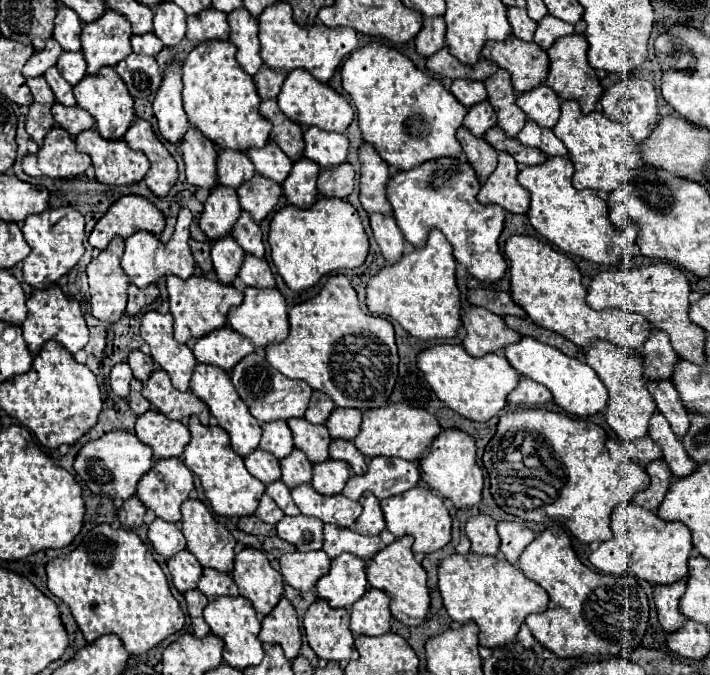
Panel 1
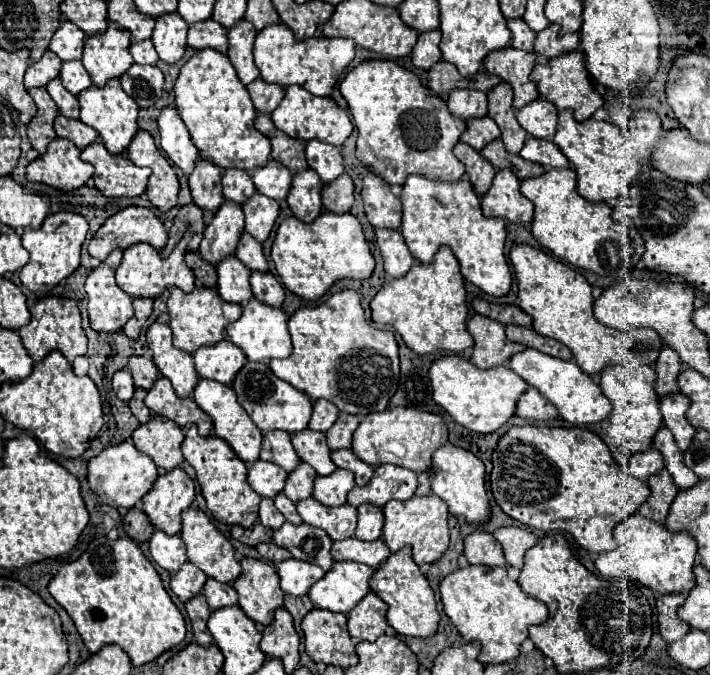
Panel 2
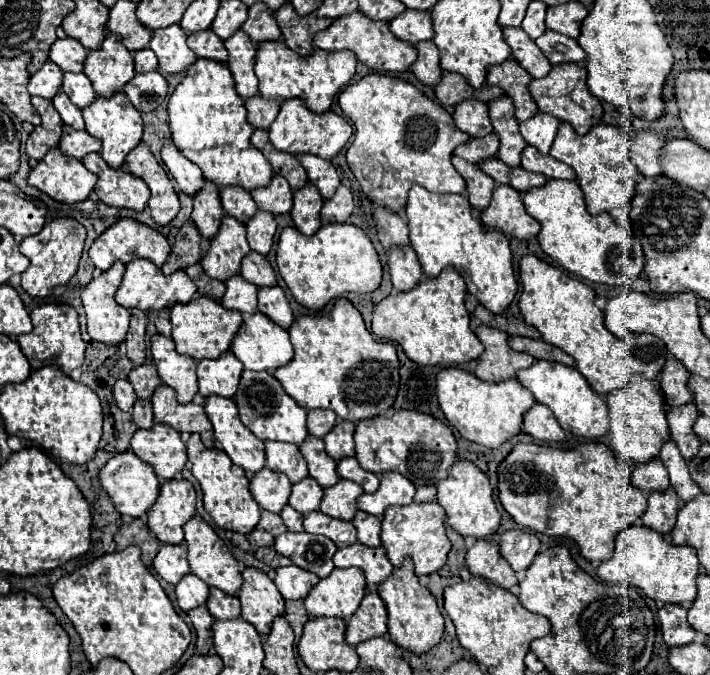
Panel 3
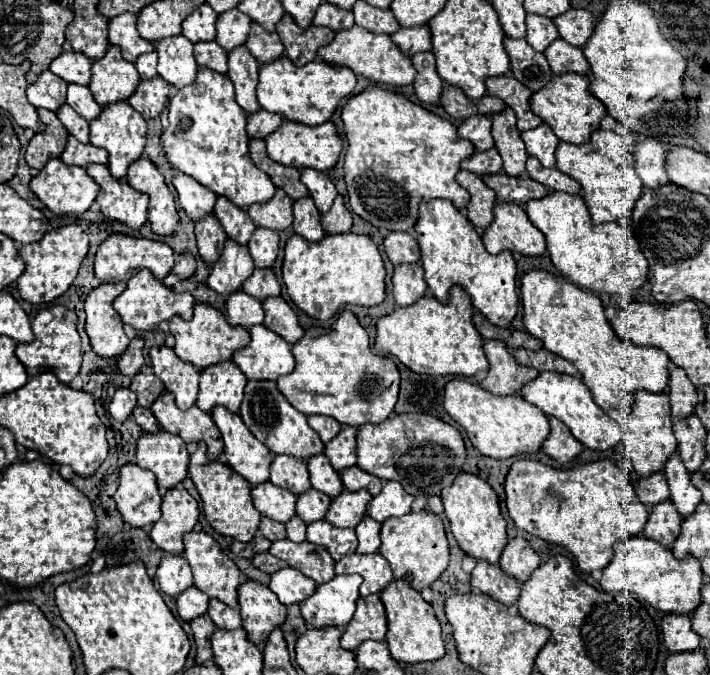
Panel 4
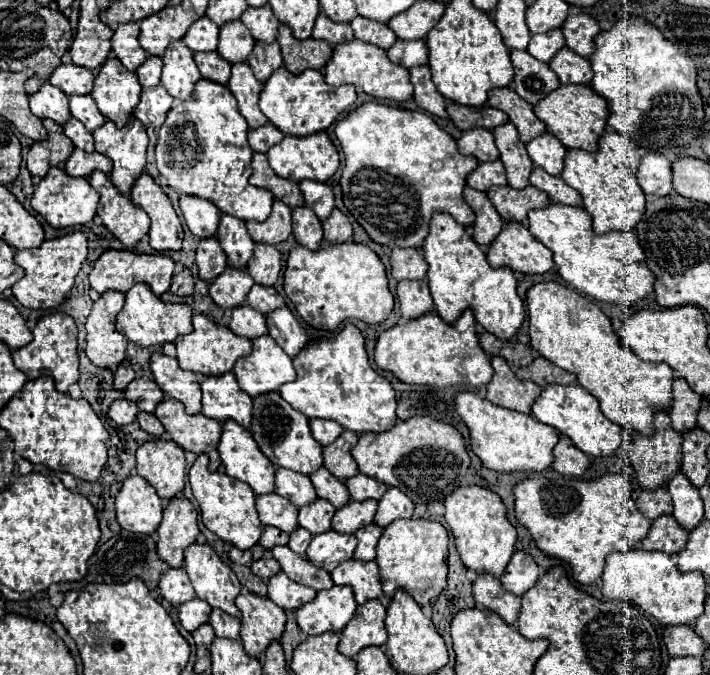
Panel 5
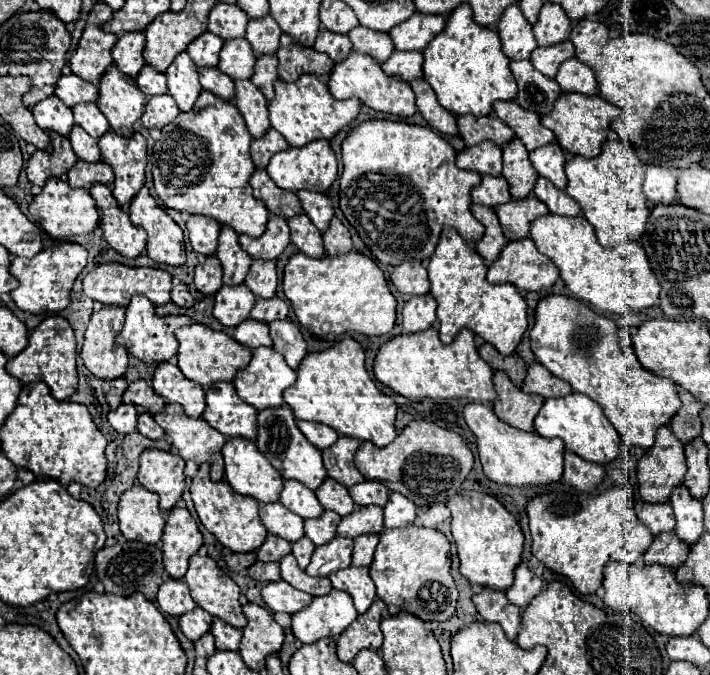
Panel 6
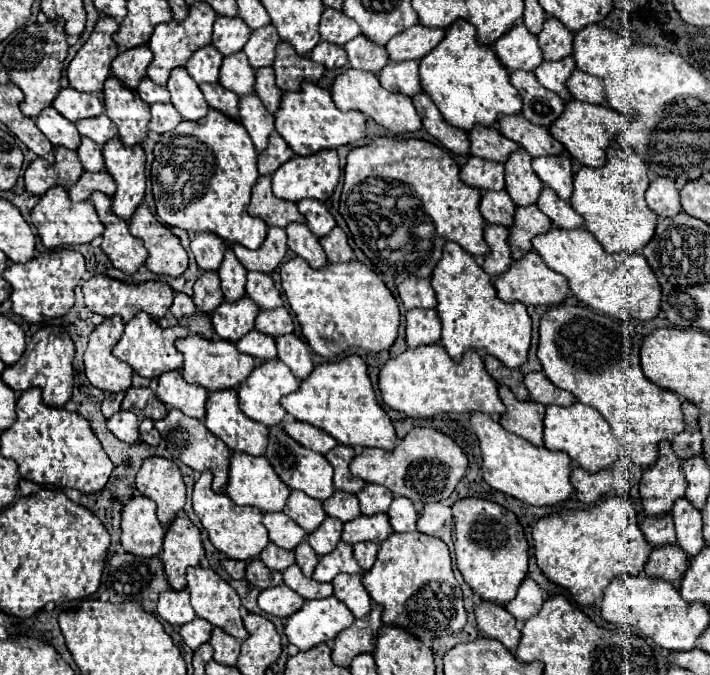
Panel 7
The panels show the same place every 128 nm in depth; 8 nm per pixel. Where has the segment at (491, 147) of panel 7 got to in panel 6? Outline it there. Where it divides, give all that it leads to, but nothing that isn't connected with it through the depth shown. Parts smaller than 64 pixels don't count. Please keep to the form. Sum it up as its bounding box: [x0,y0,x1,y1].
[458,114,516,148]

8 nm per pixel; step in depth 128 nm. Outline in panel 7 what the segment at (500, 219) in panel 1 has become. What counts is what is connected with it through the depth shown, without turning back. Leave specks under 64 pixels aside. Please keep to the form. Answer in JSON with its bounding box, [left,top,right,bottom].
[432,242,532,368]

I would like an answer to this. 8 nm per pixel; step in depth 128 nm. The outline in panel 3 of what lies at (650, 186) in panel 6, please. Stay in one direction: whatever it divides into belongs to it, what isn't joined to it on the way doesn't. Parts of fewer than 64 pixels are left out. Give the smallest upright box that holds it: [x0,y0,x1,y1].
[630,130,664,178]

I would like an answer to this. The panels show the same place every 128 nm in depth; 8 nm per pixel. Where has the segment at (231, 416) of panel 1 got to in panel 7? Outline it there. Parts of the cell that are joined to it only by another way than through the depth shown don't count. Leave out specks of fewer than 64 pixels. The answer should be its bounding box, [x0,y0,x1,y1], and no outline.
[226,454,290,512]

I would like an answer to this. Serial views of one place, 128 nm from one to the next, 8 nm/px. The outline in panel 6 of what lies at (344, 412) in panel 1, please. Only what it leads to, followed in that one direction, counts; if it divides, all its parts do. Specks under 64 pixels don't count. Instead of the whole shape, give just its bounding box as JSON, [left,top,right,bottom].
[322,436,364,488]

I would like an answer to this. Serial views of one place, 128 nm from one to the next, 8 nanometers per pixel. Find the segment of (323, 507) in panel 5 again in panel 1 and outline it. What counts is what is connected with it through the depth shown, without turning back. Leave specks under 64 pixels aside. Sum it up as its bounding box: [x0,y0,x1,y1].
[280,448,312,490]

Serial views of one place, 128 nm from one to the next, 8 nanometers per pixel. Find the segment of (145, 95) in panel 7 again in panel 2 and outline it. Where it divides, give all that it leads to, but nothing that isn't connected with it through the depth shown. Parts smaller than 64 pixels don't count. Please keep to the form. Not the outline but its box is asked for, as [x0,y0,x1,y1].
[130,40,158,64]

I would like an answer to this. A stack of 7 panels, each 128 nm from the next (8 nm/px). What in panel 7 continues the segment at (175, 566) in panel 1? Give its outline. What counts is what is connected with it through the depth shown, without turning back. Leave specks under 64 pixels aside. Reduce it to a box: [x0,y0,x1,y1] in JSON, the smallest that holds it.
[180,618,212,650]

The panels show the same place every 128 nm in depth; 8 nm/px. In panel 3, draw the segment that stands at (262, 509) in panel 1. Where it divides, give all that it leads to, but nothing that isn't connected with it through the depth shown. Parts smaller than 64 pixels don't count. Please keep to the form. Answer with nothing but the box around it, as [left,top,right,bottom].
[260,512,286,538]

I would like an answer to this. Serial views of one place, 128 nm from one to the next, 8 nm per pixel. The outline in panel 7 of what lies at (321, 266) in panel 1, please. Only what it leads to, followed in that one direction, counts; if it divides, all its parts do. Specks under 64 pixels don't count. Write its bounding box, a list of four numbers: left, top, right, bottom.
[280,258,400,360]

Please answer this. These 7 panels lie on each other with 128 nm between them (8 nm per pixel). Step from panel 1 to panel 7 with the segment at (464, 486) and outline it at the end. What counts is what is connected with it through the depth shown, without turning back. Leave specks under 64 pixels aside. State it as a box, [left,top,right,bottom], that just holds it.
[452,498,528,606]

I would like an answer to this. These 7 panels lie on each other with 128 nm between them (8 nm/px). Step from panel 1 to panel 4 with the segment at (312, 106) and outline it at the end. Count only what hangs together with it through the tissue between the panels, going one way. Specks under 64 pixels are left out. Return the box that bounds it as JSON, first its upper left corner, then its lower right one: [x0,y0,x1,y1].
[266,120,342,172]

